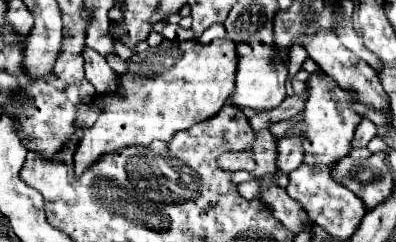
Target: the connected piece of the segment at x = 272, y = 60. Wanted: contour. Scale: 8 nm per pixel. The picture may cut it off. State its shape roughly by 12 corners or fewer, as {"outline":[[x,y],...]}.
{"outline":[[238,44],[240,110],[270,110],[284,98],[288,58],[276,46]]}

